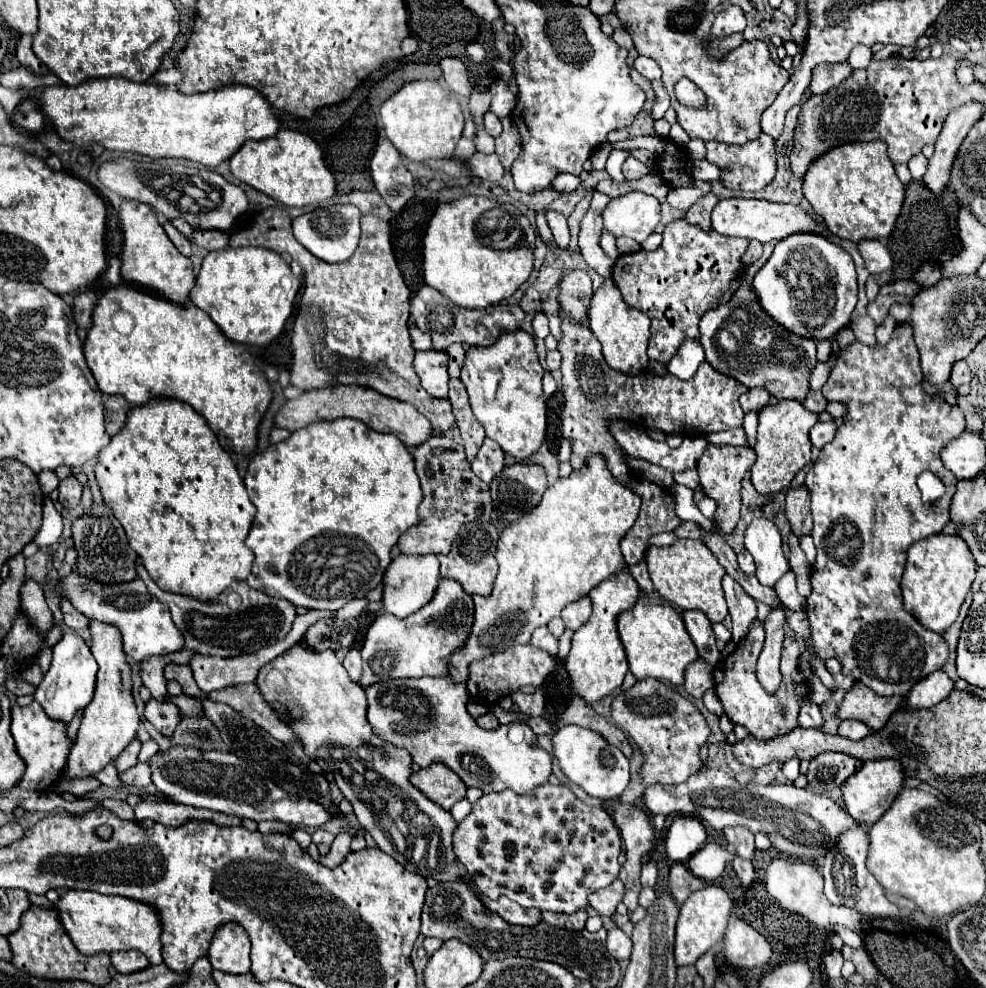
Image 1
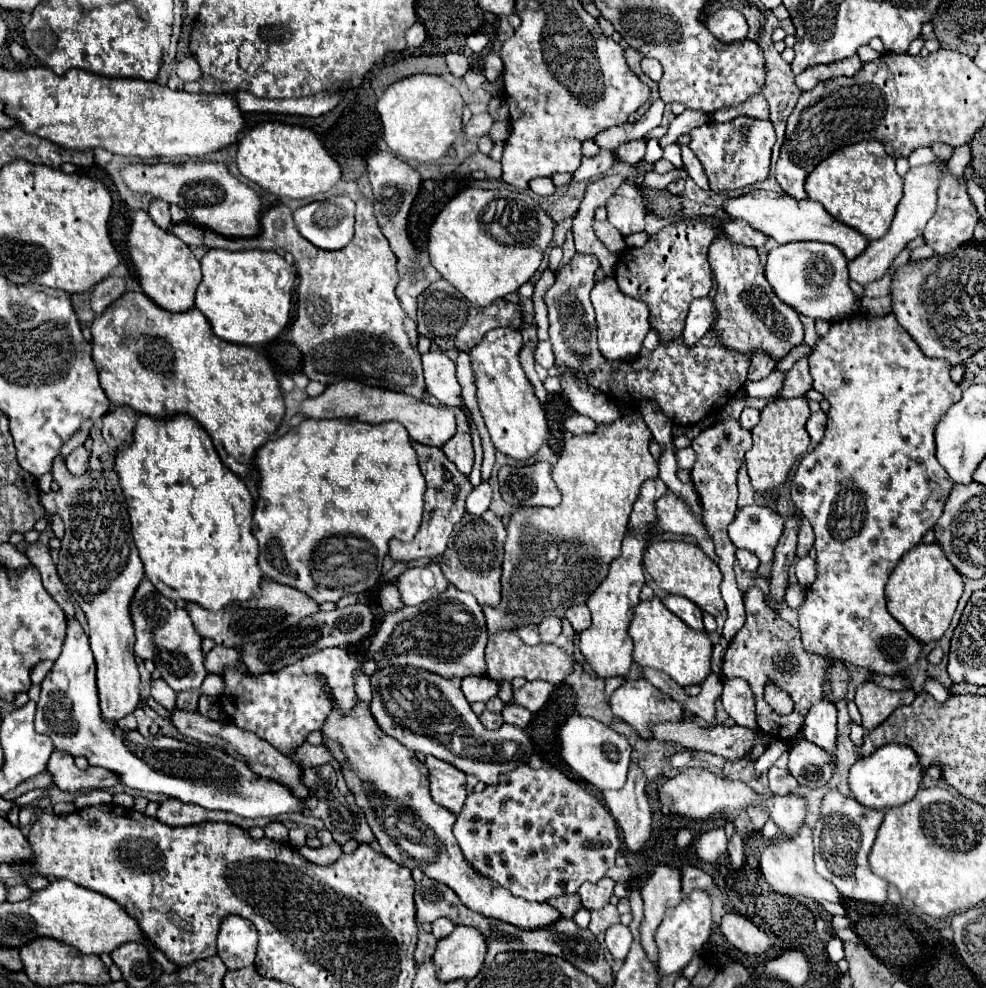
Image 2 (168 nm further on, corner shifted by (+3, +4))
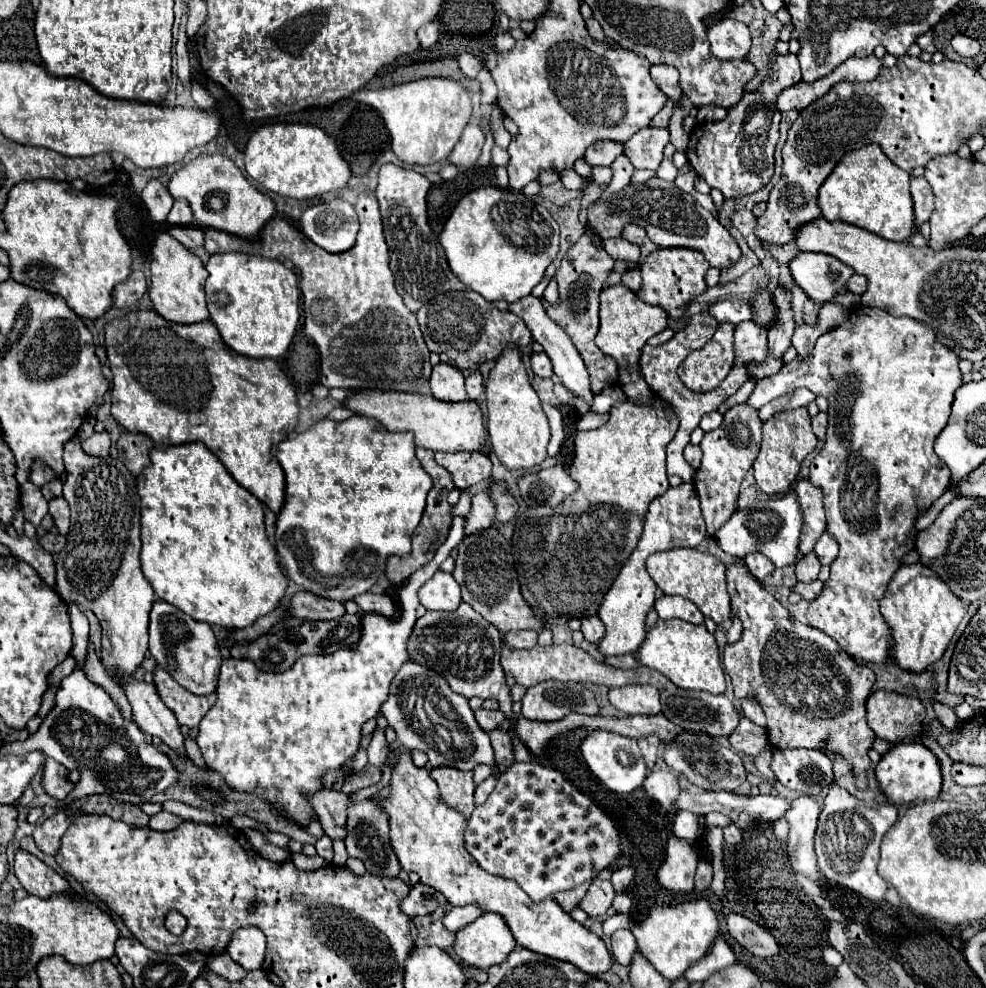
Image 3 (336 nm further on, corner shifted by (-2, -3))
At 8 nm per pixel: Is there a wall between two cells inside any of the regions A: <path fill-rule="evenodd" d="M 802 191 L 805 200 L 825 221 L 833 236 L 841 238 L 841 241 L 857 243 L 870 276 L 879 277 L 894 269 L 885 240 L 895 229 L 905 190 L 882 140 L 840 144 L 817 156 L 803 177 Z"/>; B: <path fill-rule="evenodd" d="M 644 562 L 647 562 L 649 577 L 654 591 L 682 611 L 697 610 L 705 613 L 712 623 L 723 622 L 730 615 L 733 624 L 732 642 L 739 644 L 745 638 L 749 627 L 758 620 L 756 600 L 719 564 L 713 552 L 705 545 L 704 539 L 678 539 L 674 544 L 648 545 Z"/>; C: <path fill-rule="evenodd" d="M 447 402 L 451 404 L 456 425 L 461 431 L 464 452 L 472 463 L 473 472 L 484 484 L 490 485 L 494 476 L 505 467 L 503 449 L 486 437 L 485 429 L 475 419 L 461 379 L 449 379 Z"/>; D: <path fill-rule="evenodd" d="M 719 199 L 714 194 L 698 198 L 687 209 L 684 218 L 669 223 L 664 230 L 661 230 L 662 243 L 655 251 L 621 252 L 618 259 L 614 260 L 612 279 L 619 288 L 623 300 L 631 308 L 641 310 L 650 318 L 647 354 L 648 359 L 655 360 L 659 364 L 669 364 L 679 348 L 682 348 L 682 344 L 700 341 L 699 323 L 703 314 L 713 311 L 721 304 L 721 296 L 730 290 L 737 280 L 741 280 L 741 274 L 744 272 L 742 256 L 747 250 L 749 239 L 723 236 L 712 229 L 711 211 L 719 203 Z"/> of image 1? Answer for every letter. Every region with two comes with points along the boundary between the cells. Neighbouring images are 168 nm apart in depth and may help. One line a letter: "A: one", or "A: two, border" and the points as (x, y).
A: two, border (884, 241), (865, 237), (857, 243)
B: two, border (725, 574), (721, 584), (729, 614)
C: two, border (486, 437), (482, 441), (472, 462)
D: two, border (683, 219), (695, 226), (701, 227), (705, 231), (709, 228), (711, 229)

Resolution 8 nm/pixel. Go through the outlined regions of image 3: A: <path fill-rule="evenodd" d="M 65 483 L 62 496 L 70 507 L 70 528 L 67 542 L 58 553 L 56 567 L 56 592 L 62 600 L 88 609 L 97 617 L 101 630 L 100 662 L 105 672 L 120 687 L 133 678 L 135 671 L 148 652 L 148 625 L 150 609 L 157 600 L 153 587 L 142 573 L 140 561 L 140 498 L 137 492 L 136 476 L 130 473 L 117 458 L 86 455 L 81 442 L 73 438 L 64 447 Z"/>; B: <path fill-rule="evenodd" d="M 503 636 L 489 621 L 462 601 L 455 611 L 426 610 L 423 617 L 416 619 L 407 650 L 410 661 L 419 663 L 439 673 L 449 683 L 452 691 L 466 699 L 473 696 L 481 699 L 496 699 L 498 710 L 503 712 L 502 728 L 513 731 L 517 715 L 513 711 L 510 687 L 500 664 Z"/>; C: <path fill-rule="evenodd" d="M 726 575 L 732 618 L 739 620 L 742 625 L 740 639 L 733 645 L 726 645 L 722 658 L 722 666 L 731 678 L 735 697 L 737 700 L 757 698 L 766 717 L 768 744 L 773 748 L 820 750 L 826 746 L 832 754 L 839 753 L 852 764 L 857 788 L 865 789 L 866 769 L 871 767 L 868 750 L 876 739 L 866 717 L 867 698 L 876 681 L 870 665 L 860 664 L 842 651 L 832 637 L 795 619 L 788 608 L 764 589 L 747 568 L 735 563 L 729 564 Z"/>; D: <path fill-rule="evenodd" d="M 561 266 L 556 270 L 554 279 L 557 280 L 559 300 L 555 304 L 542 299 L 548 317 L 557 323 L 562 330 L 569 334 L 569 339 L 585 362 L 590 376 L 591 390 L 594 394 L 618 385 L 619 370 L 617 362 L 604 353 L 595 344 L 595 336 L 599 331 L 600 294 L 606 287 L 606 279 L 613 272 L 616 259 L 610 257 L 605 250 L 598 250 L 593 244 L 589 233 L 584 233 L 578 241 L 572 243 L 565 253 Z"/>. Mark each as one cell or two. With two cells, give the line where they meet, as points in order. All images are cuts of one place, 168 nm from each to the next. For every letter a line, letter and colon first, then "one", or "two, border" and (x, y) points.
A: one
B: one
C: one
D: one

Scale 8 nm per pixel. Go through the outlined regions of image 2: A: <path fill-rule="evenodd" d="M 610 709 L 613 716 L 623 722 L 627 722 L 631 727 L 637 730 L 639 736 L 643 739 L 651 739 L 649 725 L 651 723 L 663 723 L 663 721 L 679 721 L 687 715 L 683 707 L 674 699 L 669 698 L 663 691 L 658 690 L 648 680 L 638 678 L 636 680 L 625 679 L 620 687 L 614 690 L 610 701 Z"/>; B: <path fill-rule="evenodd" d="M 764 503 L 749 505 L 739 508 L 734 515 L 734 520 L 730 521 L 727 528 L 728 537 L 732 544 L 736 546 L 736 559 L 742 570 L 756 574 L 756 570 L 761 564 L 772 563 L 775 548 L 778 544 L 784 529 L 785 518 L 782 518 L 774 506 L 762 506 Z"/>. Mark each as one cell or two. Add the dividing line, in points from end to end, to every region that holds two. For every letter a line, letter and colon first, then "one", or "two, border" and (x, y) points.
A: one
B: two, border (737, 549), (749, 549), (761, 563)

